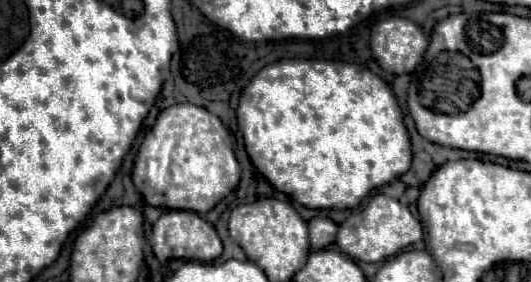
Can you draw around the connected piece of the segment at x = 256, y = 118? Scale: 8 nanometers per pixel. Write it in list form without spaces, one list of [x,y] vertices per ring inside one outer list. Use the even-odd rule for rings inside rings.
[[[278,60],[274,64],[264,66],[252,82],[244,88],[238,100],[236,108],[238,116],[238,126],[244,134],[244,144],[246,152],[252,160],[256,170],[270,183],[277,191],[290,196],[295,202],[300,202],[306,208],[334,208],[334,210],[346,210],[346,208],[356,208],[370,190],[382,188],[384,184],[392,182],[400,174],[408,172],[410,162],[412,162],[412,150],[410,150],[410,138],[404,128],[402,112],[398,108],[398,102],[390,90],[390,86],[376,76],[372,70],[358,66],[358,64],[348,64],[348,62],[326,62],[326,60]]]

